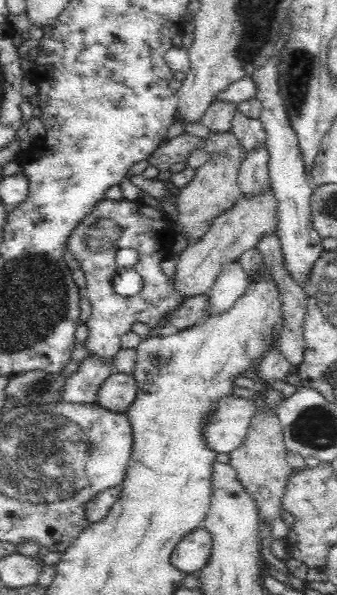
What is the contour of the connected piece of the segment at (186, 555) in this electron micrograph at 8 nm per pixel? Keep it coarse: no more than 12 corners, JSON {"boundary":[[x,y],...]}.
{"boundary":[[202,525],[183,537],[171,562],[182,573],[197,573],[212,551]]}

